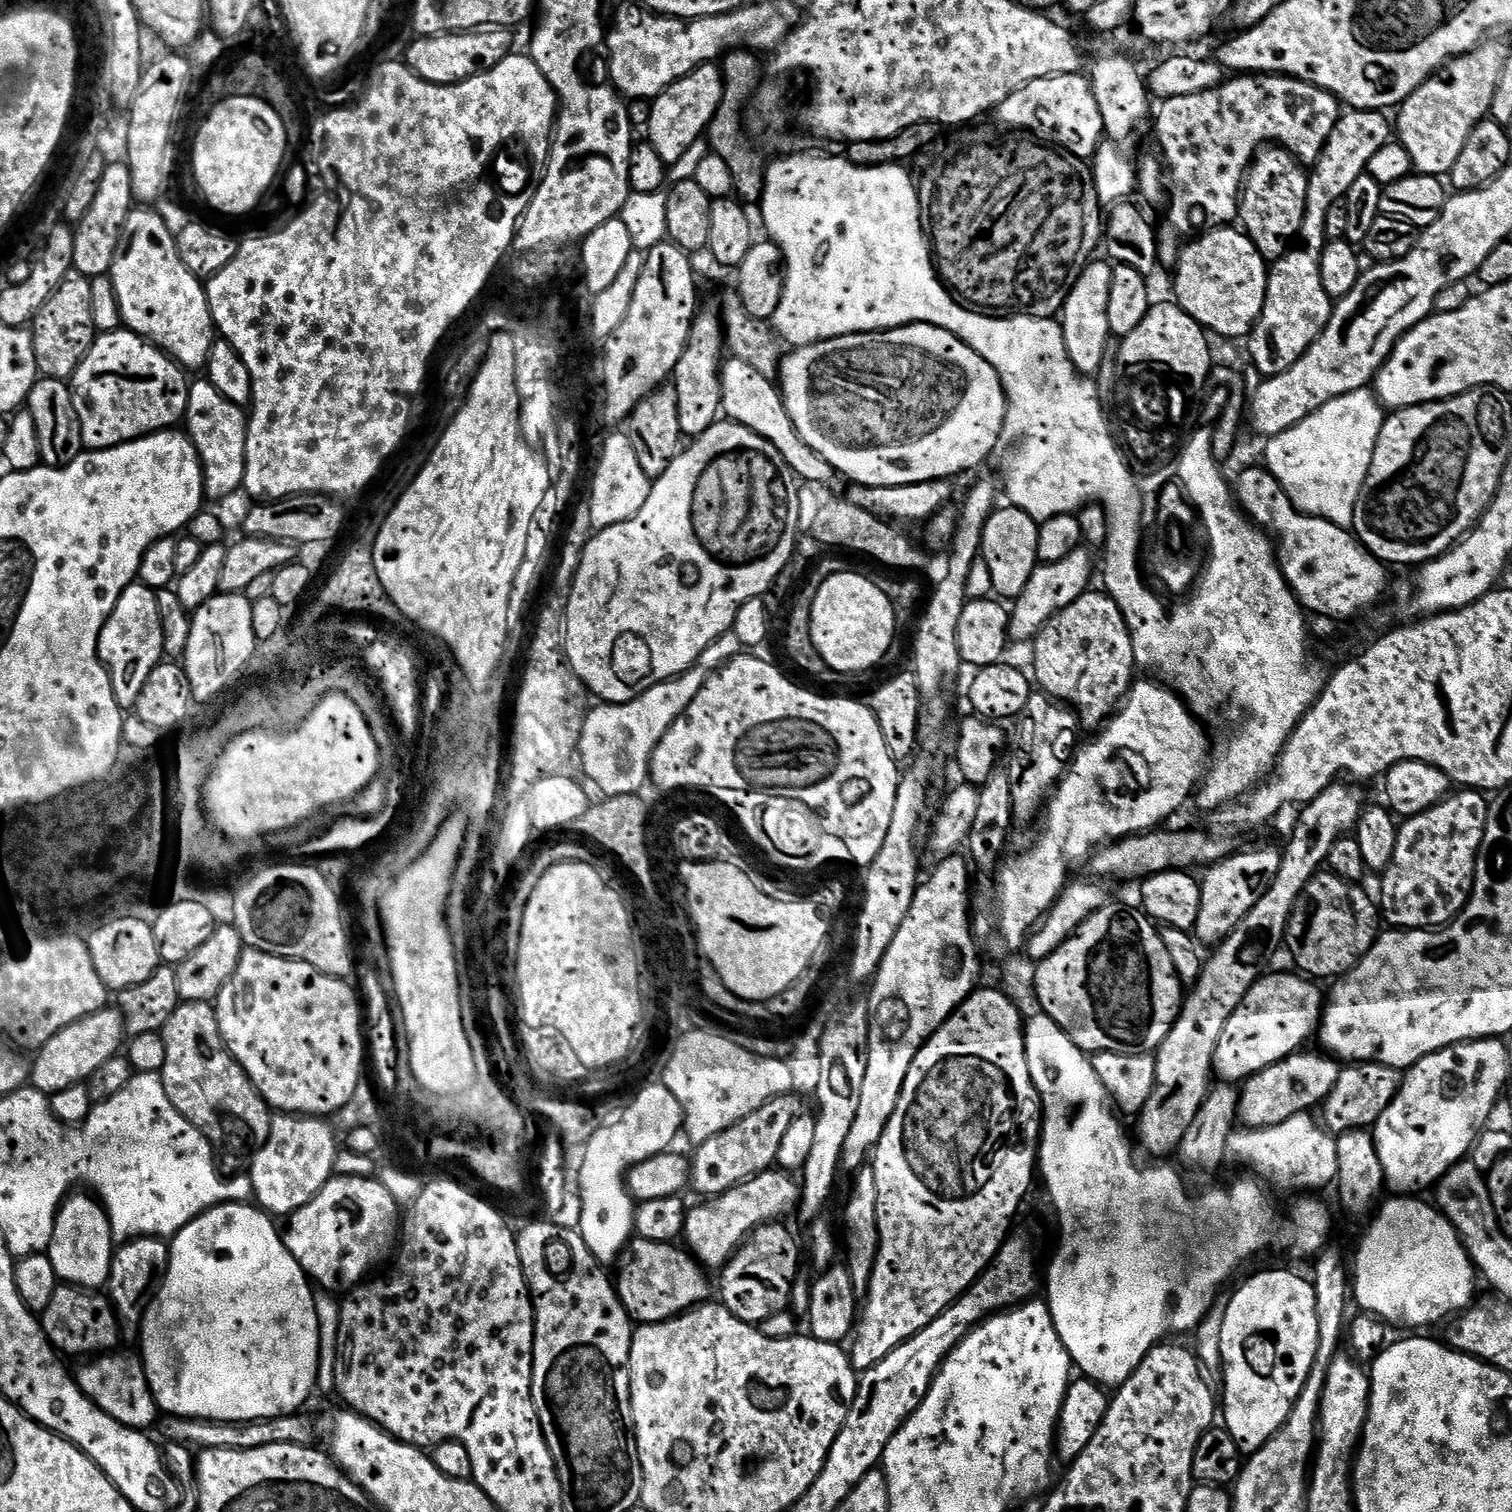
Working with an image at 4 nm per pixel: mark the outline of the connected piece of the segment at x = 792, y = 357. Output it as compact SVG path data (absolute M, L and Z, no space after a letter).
M907 324L904 328L889 328L887 332L859 332L849 336L839 336L823 340L810 346L792 348L781 359L778 387L784 398L784 405L790 414L790 422L794 422L794 428L806 446L814 450L830 466L836 469L841 477L852 480L853 485L862 488L877 488L878 486L906 486L914 482L930 482L931 480L947 480L957 478L963 472L976 468L988 455L995 453L1000 447L1000 435L1006 422L1006 410L1008 399L1002 386L1002 378L998 378L998 370L982 358L966 342L962 342L953 332L942 330L938 326L929 324Z

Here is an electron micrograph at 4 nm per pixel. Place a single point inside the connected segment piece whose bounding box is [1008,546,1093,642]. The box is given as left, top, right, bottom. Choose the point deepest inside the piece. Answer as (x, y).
(1052, 587)

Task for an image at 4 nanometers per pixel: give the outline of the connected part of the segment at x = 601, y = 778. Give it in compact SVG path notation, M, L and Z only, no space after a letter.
M730 631L712 643L696 660L696 664L684 672L683 675L652 687L630 703L598 704L589 709L588 716L583 722L582 734L579 735L577 757L587 778L602 792L600 794L603 797L633 796L642 792L641 789L644 784L647 785L651 773L653 750L656 749L658 742L665 736L666 730L682 715L686 706L697 696L698 690L702 688L708 678L721 665L741 655L743 650L744 647L738 636Z

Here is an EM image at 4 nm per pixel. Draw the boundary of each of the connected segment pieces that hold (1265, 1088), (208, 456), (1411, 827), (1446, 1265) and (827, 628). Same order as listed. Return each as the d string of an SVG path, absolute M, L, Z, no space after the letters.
M1301 1050L1295 1056L1287 1056L1285 1060L1266 1066L1266 1070L1243 1081L1238 1120L1245 1129L1278 1126L1286 1122L1286 1118L1294 1118L1294 1114L1311 1113L1323 1105L1324 1099L1338 1082L1341 1065L1331 1055L1315 1056L1308 1051Z
M200 378L200 380L193 379L188 385L188 408L184 411L183 423L188 424L186 427L186 434L192 439L192 444L196 448L196 452L200 456L200 465L204 468L204 489L205 495L209 501L224 500L227 496L232 496L237 491L238 493L244 486L244 475L246 474L246 438L248 437L248 416L245 409L238 407L234 402L230 402L230 398L225 396L217 390L207 378Z
M1456 790L1444 797L1439 804L1435 804L1430 810L1419 812L1416 816L1409 816L1399 825L1398 846L1394 846L1394 858L1390 866L1379 877L1380 896L1378 895L1378 911L1383 923L1392 930L1439 930L1455 920L1456 915L1468 904L1468 899L1472 897L1472 888L1476 885L1477 866L1476 859L1480 856L1482 838L1486 830L1488 821L1489 801L1484 800L1485 793L1480 790Z
M1420 1198L1392 1199L1396 1200L1385 1199L1379 1205L1380 1217L1365 1230L1356 1248L1356 1257L1350 1260L1350 1292L1355 1307L1371 1316L1380 1317L1397 1329L1424 1330L1427 1324L1443 1325L1449 1318L1472 1307L1477 1299L1477 1268L1472 1264L1454 1225L1439 1208L1431 1203L1423 1204Z
M845 570L826 578L814 594L810 630L818 654L837 674L868 672L892 648L898 625L890 598L882 594L875 579L867 580L856 572Z

